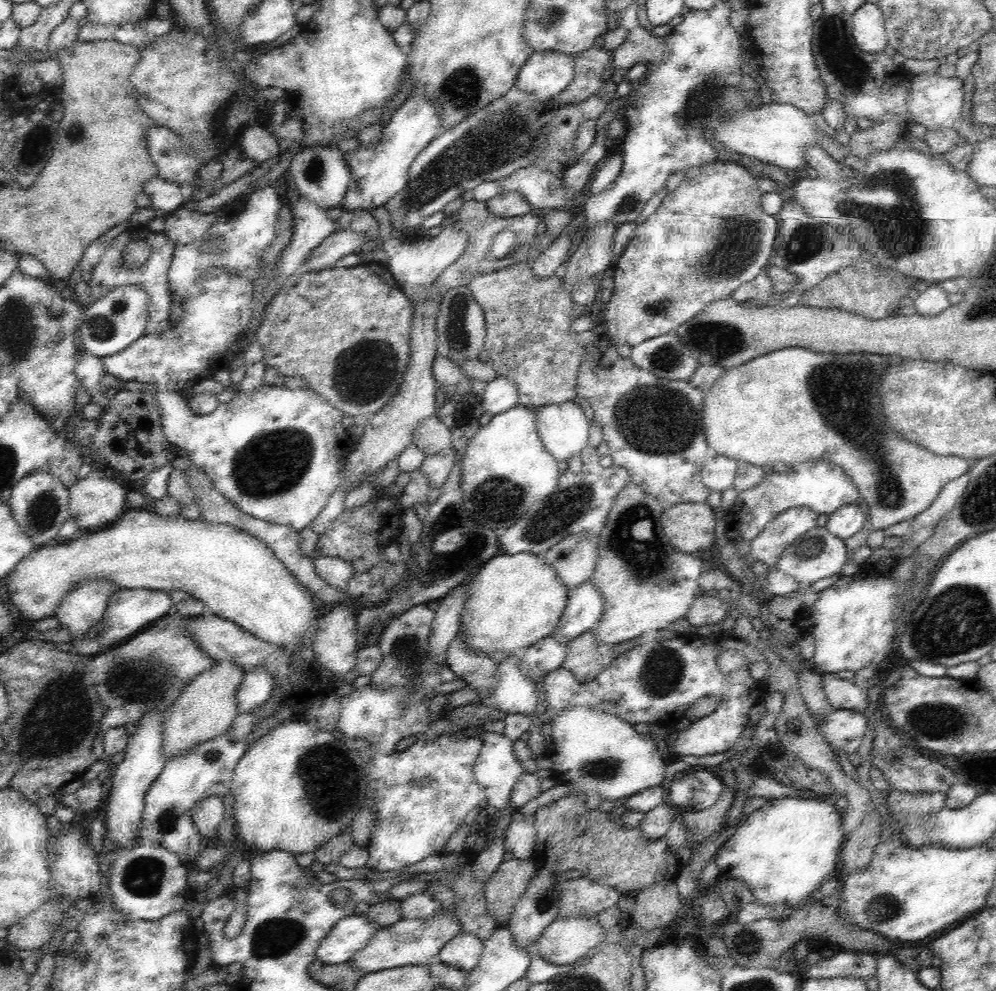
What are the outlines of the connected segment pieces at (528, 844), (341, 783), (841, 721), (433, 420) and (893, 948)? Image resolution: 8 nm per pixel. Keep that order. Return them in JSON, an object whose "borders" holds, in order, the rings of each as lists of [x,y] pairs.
{"borders":[[[[516,810],[511,816],[510,824],[506,827],[505,851],[512,852],[512,856],[518,860],[531,859],[538,840],[536,827],[535,814],[525,816]]],[[[304,720],[284,721],[253,742],[233,770],[236,836],[256,850],[314,853],[334,836],[348,830],[358,811],[367,804],[368,778],[362,758],[338,734],[309,726]]],[[[831,709],[825,714],[823,724],[818,728],[836,758],[856,752],[866,734],[868,719],[863,712],[846,709]]],[[[434,414],[424,418],[418,425],[412,435],[412,443],[420,450],[423,450],[427,456],[433,454],[442,454],[448,450],[451,443],[451,433],[444,422]]],[[[812,896],[804,903],[797,905],[796,908],[792,907],[790,916],[787,918],[761,918],[748,924],[738,924],[738,921],[735,920],[723,922],[722,938],[727,946],[730,958],[743,968],[772,967],[773,962],[778,961],[788,948],[794,947],[802,939],[816,939],[816,936],[830,940],[832,944],[836,944],[838,948],[844,951],[866,951],[867,953],[894,955],[904,967],[910,967],[916,973],[922,970],[922,967],[928,967],[935,957],[930,952],[930,944],[932,944],[934,936],[928,936],[925,942],[918,943],[920,944],[918,948],[910,948],[910,946],[916,946],[916,944],[899,943],[883,937],[881,934],[876,934],[874,931],[860,929],[860,927],[843,920],[843,917],[838,914],[835,908],[822,904],[816,898],[814,900],[810,900],[810,898]]]]}

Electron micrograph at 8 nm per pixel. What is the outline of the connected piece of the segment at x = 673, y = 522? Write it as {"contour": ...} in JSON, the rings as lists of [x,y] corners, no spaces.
{"contour":[[[686,502],[678,505],[671,505],[664,508],[661,518],[659,519],[660,522],[660,528],[663,529],[663,534],[665,536],[665,540],[669,542],[672,546],[676,546],[678,550],[682,550],[682,552],[685,552],[686,554],[692,554],[692,552],[696,552],[696,550],[700,550],[700,548],[710,548],[712,544],[714,544],[714,550],[715,550],[715,542],[714,542],[714,525],[716,524],[716,518],[714,517],[715,510],[713,507],[711,507],[707,502]]]}

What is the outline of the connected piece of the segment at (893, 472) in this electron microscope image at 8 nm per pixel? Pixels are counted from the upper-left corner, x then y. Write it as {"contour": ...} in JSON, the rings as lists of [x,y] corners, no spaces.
{"contour":[[[782,348],[776,350],[772,354],[764,354],[758,356],[741,366],[726,369],[723,376],[705,392],[704,401],[702,401],[702,427],[709,446],[709,452],[733,458],[736,461],[746,461],[754,466],[774,466],[776,462],[782,464],[794,464],[794,462],[804,462],[804,460],[812,460],[812,458],[823,458],[830,462],[835,462],[838,466],[844,469],[844,472],[854,482],[858,491],[860,491],[860,499],[868,505],[868,512],[870,514],[870,522],[874,530],[884,530],[893,524],[898,524],[902,520],[910,521],[917,514],[924,512],[926,508],[932,505],[936,500],[942,488],[951,480],[958,478],[969,470],[973,461],[962,458],[960,456],[938,456],[930,452],[927,448],[918,446],[912,442],[908,442],[894,432],[890,432],[890,428],[884,424],[884,416],[882,416],[882,402],[878,396],[880,390],[880,378],[886,372],[886,368],[890,366],[888,356],[880,356],[880,354],[818,354],[806,348]]]}

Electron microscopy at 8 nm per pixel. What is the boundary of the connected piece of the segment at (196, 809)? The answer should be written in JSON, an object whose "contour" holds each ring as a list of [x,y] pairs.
{"contour":[[[212,795],[197,802],[191,810],[194,824],[200,835],[211,836],[224,820],[224,797]]]}

